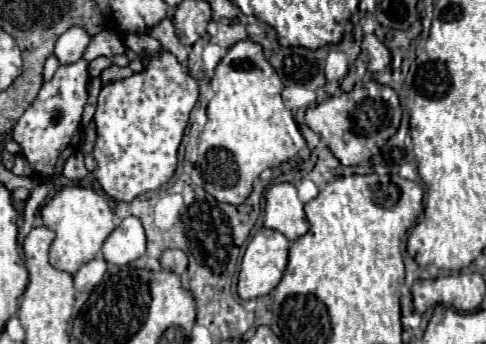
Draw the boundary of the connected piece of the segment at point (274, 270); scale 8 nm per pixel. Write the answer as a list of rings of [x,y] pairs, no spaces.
[[[260,228],[260,232],[250,240],[246,254],[242,258],[242,268],[238,274],[238,296],[242,300],[252,300],[270,294],[270,290],[276,288],[276,284],[282,280],[282,274],[288,264],[288,250],[290,240],[286,236],[270,228]]]

